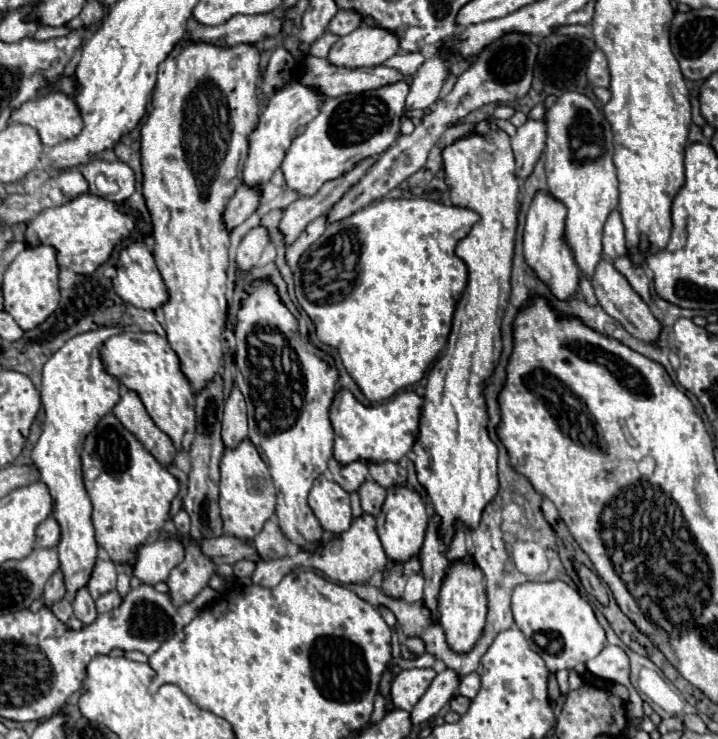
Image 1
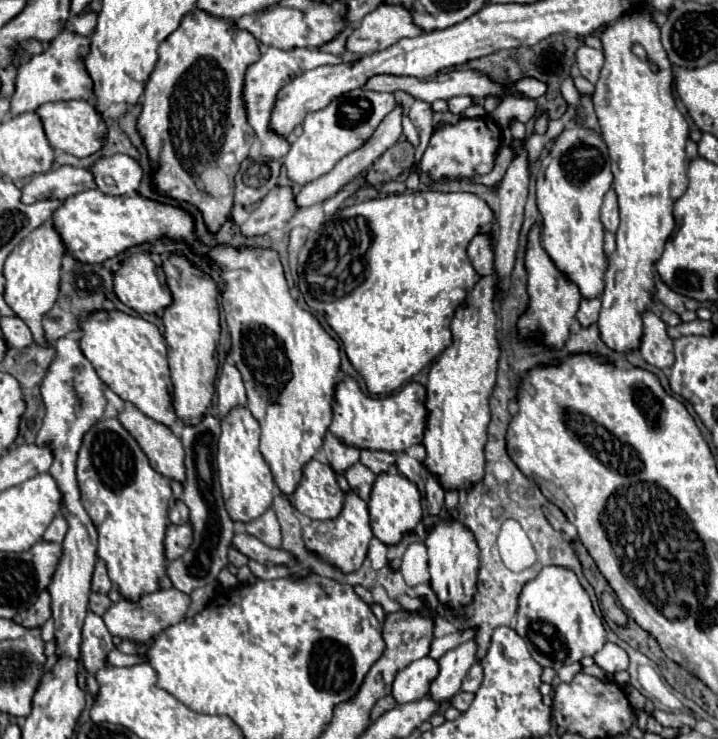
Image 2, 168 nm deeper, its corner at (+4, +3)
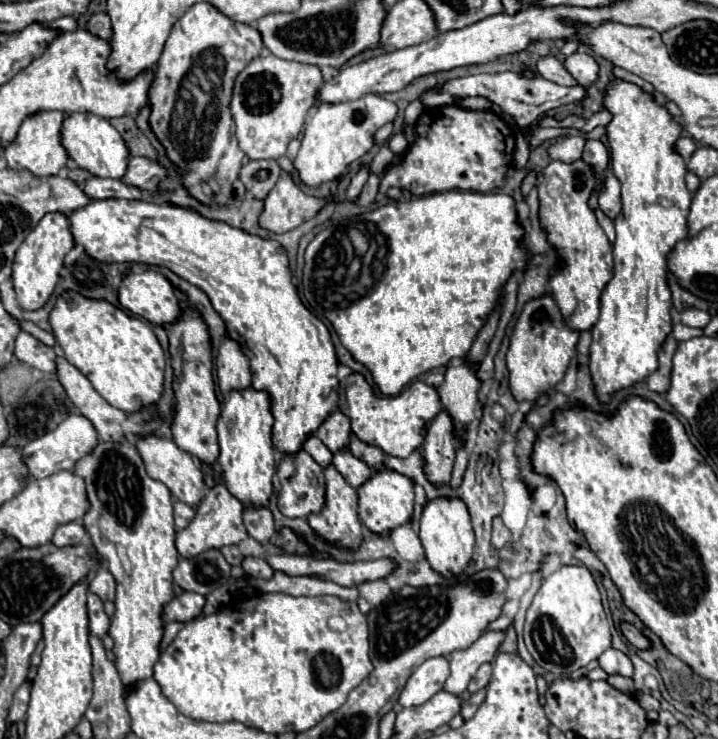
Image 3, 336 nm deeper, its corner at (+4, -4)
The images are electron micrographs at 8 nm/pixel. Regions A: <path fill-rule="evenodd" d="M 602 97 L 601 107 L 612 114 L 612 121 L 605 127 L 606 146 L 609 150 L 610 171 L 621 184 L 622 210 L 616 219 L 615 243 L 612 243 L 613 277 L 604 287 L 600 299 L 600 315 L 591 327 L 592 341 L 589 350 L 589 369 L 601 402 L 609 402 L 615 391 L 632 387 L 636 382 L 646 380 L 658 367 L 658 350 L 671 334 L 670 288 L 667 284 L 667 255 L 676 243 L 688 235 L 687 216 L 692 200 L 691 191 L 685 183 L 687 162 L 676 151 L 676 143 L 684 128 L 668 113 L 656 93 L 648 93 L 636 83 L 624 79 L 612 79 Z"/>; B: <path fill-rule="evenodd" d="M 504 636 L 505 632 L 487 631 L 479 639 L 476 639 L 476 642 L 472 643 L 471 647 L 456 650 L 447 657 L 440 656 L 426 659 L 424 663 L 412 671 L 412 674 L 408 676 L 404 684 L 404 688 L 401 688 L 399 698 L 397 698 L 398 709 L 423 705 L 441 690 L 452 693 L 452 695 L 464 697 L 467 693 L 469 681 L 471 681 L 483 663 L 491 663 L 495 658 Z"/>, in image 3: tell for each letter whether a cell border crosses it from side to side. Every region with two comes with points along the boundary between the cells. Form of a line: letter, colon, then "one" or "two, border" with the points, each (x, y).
A: one
B: two, border (446, 657), (449, 675), (443, 682), (443, 689)

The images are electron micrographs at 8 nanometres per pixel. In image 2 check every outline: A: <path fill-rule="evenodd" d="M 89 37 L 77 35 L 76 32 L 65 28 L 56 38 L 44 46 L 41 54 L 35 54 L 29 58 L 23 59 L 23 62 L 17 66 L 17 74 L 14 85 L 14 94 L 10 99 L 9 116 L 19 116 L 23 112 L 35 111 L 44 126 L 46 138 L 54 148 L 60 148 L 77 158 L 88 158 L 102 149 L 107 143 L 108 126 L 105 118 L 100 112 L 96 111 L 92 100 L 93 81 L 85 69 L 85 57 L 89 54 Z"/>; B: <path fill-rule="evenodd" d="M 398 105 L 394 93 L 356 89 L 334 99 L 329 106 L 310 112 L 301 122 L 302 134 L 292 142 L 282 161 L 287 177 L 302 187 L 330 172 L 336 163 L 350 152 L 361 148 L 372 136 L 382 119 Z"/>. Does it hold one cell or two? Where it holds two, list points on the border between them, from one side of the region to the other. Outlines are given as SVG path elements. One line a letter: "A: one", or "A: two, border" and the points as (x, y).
A: two, border (91, 103), (85, 99), (48, 101), (42, 103), (35, 111)
B: one

